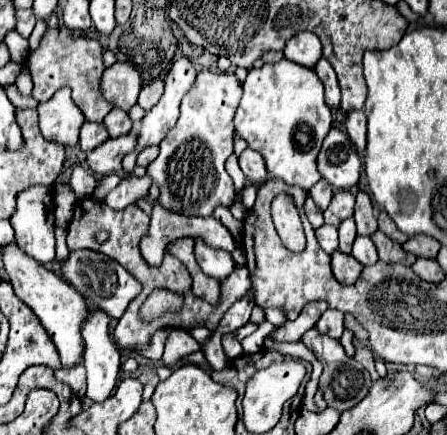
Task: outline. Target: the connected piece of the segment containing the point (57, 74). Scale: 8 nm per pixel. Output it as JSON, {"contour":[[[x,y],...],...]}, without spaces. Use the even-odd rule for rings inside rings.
{"contour":[[[47,28],[43,38],[39,40],[39,46],[29,54],[27,64],[33,80],[31,96],[37,102],[47,102],[61,86],[69,86],[73,90],[73,102],[89,122],[103,122],[103,118],[113,110],[113,104],[109,104],[101,92],[101,74],[105,70],[105,64],[103,46],[99,40],[73,36],[61,32],[61,28]]]}

